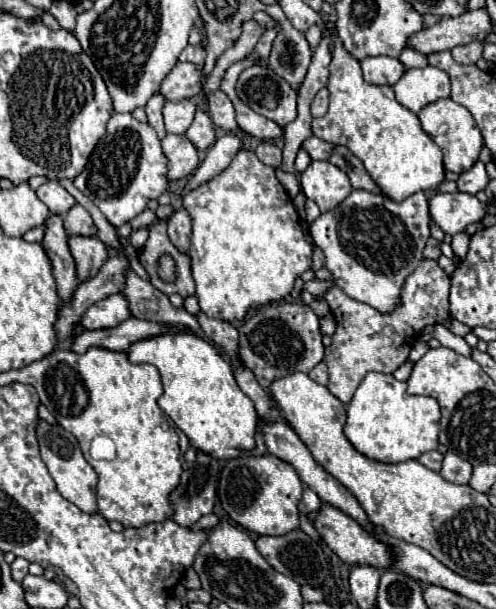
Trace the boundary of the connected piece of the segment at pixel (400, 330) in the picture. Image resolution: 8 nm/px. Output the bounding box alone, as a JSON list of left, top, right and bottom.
[325,259,449,403]

